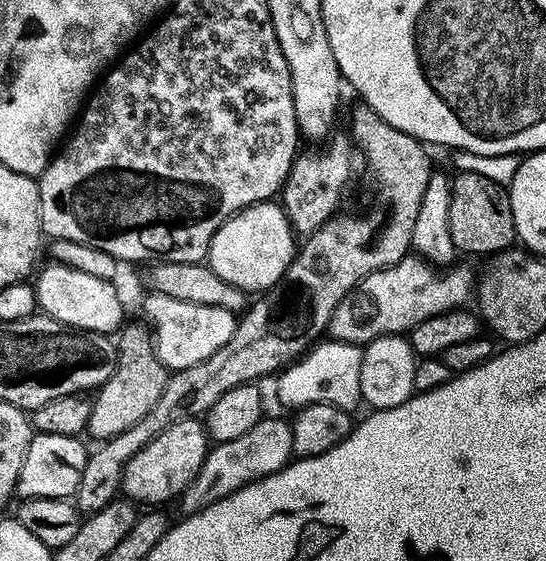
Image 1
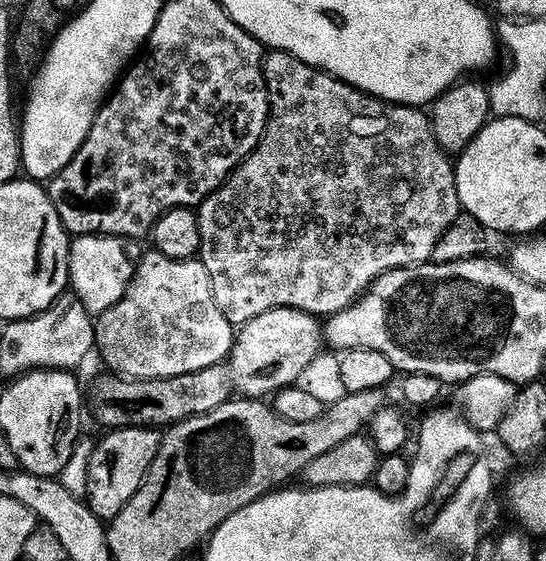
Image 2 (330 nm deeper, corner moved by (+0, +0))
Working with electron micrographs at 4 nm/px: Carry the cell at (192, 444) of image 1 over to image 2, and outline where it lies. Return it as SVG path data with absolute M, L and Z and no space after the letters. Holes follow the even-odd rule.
M271 308L235 329L232 348L226 357L226 367L232 377L233 389L244 398L264 398L281 388L295 385L302 370L322 351L322 324L311 312L297 308Z

